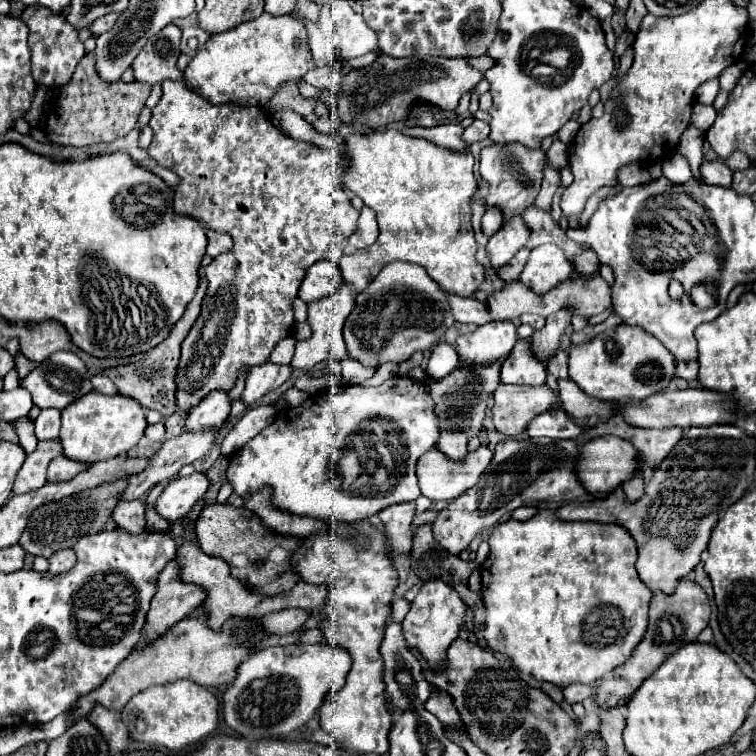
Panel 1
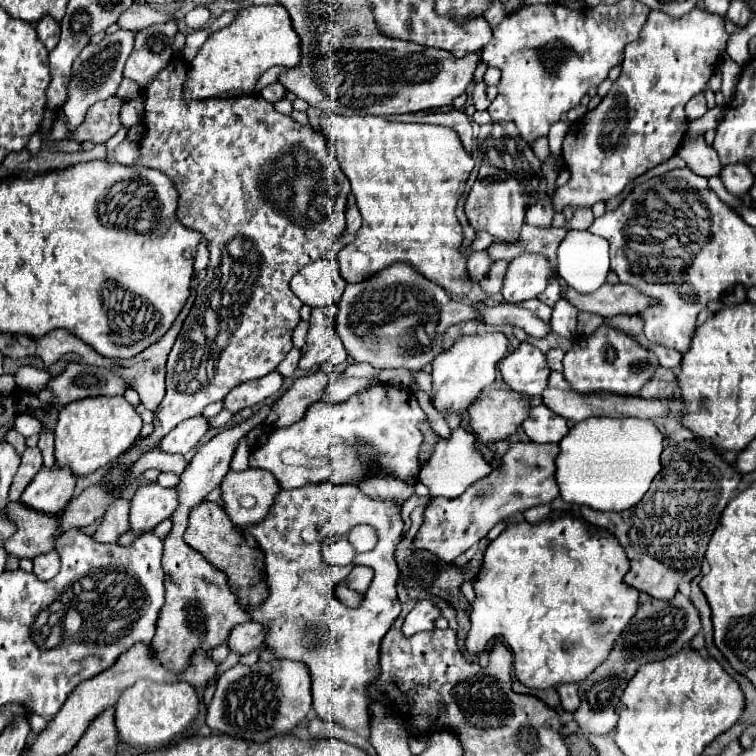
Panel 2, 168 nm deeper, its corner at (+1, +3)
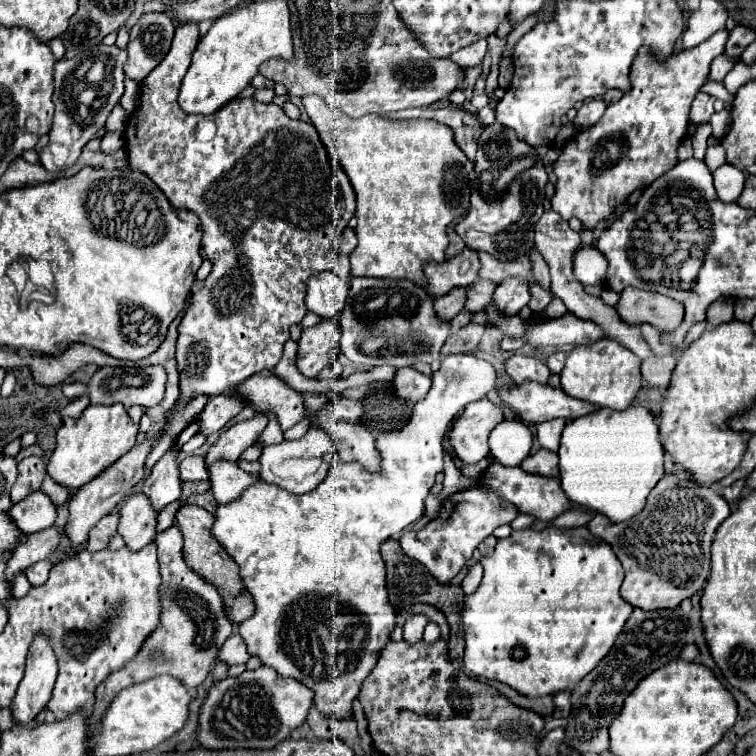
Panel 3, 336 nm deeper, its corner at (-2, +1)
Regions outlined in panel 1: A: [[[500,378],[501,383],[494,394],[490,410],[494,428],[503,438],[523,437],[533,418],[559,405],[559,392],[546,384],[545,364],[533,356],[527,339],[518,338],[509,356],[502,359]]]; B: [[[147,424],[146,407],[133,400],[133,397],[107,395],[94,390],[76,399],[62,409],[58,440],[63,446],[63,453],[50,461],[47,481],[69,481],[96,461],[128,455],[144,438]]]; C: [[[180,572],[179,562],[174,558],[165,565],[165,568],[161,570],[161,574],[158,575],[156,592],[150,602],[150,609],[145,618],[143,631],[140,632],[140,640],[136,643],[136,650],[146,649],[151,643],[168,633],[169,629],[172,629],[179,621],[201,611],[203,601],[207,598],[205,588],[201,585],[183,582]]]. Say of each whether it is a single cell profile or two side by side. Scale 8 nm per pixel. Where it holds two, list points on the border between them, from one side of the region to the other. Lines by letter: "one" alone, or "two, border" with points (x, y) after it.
A: two, border (501, 383), (518, 385), (545, 384)
B: two, border (62, 454), (76, 459), (89, 464)
C: one

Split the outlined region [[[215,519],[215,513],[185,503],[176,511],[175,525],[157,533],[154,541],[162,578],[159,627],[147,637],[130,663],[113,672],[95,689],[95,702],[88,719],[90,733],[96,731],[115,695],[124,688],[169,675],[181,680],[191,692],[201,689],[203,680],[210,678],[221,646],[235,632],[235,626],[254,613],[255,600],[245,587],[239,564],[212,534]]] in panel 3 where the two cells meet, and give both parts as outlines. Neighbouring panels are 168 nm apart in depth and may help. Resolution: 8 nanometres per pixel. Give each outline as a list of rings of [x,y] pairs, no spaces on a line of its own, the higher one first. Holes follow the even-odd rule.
[[[185,503],[180,505],[178,511],[176,511],[175,524],[179,526],[183,533],[183,556],[186,564],[194,572],[200,574],[202,578],[206,578],[207,582],[212,584],[213,587],[217,588],[223,600],[227,616],[231,619],[231,623],[236,626],[252,616],[256,608],[255,600],[245,587],[239,564],[235,563],[235,559],[228,554],[227,550],[212,534],[215,519],[215,513],[212,514],[205,508],[196,506],[196,504]]]
[[[175,524],[164,532],[158,532],[154,541],[157,544],[162,578],[159,588],[162,601],[160,624],[147,637],[134,659],[120,670],[113,672],[95,689],[95,702],[88,719],[90,733],[96,731],[115,695],[124,688],[142,684],[143,681],[152,680],[157,676],[169,675],[181,680],[191,692],[194,689],[201,689],[203,680],[210,678],[221,646],[231,633],[235,632],[235,626],[227,616],[217,588],[186,564],[183,556],[184,538],[179,526]]]

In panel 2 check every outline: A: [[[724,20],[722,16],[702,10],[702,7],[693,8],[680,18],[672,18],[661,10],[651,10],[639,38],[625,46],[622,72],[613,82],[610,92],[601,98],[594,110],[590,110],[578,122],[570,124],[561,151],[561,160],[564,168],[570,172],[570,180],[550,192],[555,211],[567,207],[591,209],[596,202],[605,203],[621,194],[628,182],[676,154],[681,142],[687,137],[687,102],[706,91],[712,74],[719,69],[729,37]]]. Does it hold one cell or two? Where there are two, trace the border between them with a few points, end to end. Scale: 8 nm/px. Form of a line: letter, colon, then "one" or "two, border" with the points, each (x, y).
A: one

